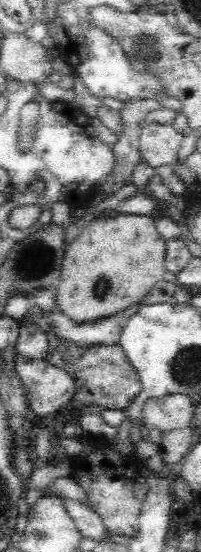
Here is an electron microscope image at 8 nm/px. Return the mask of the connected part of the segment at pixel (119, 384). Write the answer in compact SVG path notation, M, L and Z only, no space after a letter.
M74 344L70 345L72 345L70 350L63 350L61 346L57 349L76 372L73 398L81 404L125 410L139 393L141 382L138 373L128 364L122 349L117 344L94 348L77 348Z

